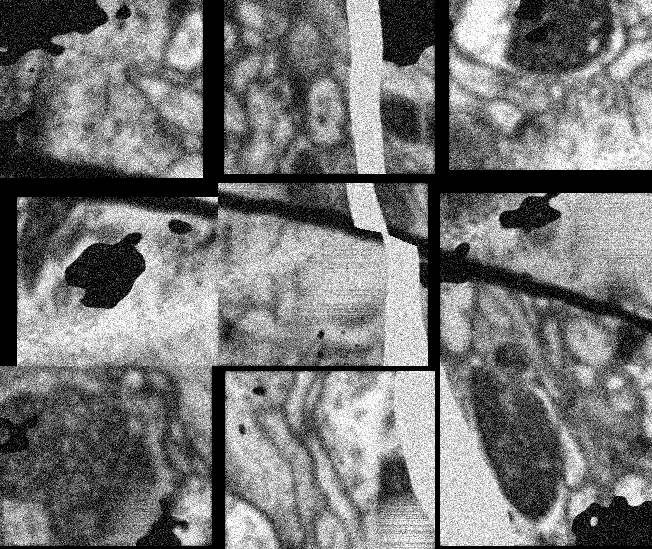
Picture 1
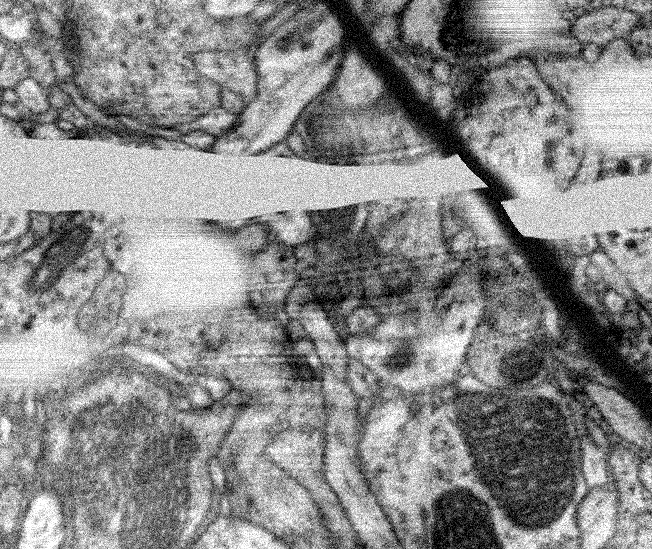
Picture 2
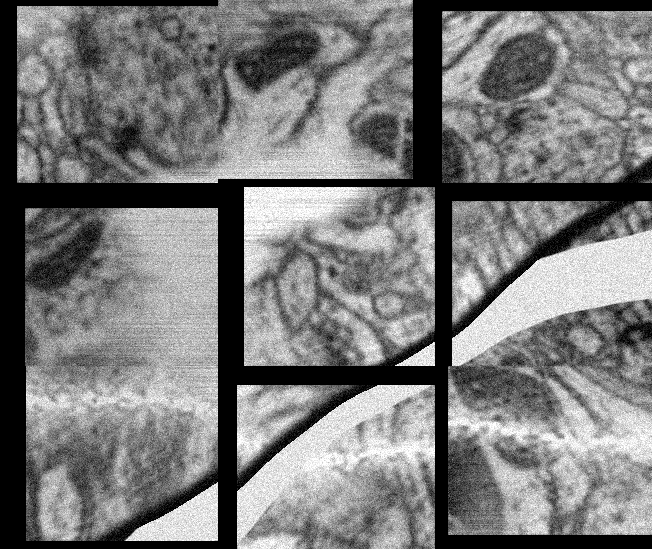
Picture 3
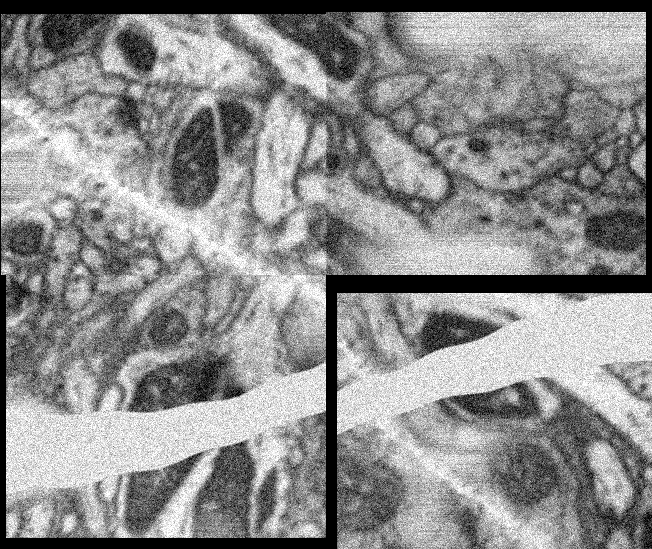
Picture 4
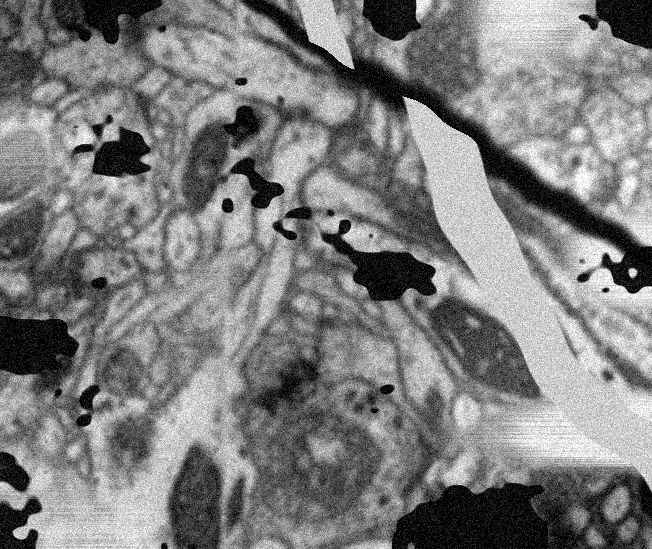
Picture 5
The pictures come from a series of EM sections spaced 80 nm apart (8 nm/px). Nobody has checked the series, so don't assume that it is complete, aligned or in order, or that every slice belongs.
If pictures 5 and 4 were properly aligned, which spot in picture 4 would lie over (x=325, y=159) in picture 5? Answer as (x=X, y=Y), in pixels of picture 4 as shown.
(x=306, y=156)

